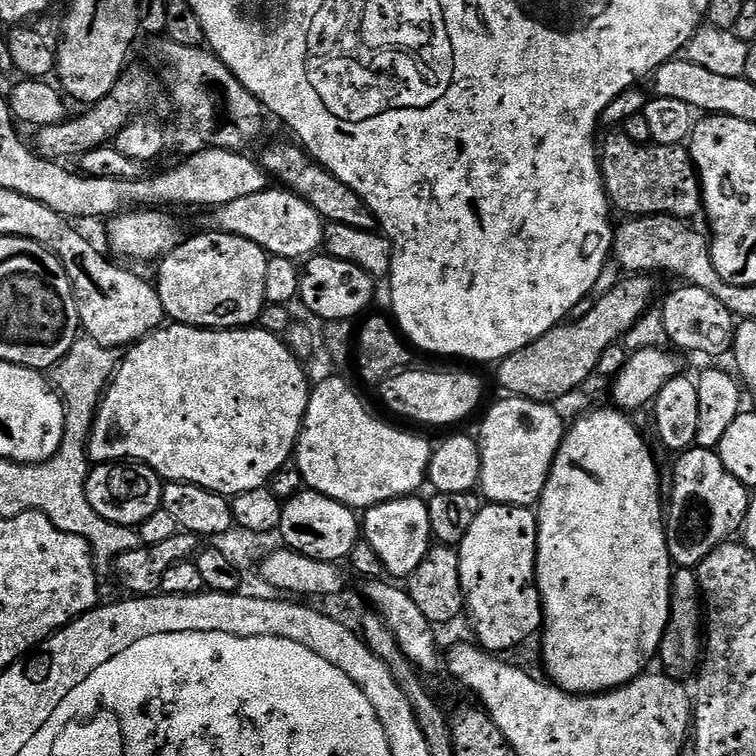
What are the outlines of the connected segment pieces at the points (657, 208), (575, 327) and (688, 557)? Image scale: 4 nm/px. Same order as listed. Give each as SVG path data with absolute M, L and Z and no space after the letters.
M612 130L608 137L603 137L598 148L600 158L600 173L604 179L604 189L608 195L611 207L625 212L625 217L634 216L677 216L679 220L688 222L691 216L700 216L702 212L702 197L700 195L700 176L692 161L692 153L681 145L658 145L653 142L639 144L632 141L624 131Z
M632 274L621 279L610 291L591 301L589 312L581 311L575 318L557 324L542 334L542 338L530 342L530 346L522 346L522 350L514 350L514 354L499 361L497 382L505 388L508 396L521 396L523 400L539 404L560 402L556 400L570 395L594 376L602 350L621 343L631 329L648 316L652 299L656 296L656 284L652 280L655 279L648 274Z
M691 447L687 452L675 457L676 465L672 468L672 501L666 504L666 531L668 533L668 553L672 555L673 565L681 568L696 569L718 546L729 543L732 536L744 527L748 513L749 489L744 487L726 466L722 466L719 451L711 448Z

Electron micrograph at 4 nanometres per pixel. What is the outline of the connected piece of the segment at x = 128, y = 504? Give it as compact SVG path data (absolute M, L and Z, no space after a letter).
M109 462L96 464L89 471L86 482L86 498L106 522L121 524L127 528L136 528L161 509L160 499L164 484L149 464L139 462Z

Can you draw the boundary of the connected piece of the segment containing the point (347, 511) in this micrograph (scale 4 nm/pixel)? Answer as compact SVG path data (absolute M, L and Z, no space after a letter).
M303 491L283 501L282 522L278 529L278 536L284 539L281 541L306 558L347 561L354 546L362 540L362 520L357 509L348 508L334 498L326 498L321 492Z

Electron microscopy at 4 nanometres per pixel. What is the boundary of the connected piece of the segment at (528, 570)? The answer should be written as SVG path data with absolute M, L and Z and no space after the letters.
M485 503L478 518L474 518L466 538L458 545L460 573L467 615L472 615L472 628L476 631L475 643L485 652L508 654L511 648L524 644L541 631L544 623L544 603L536 585L536 518L531 507Z

